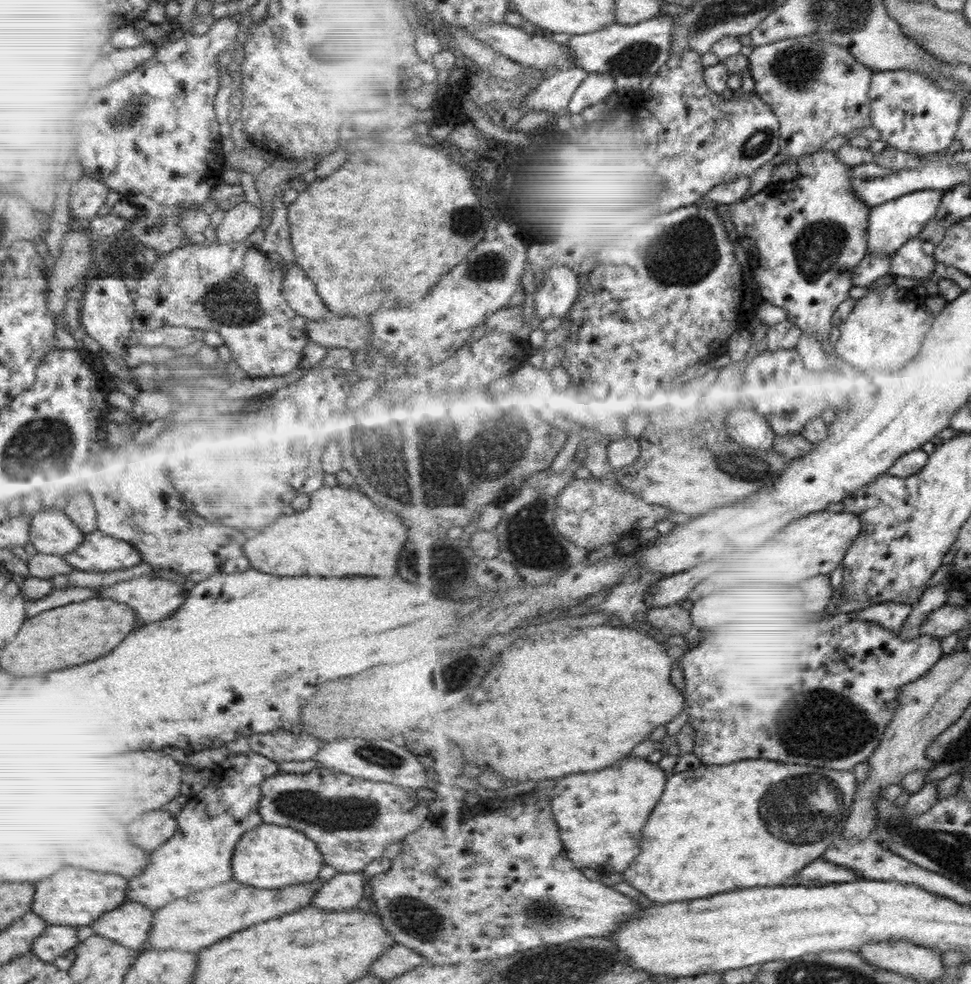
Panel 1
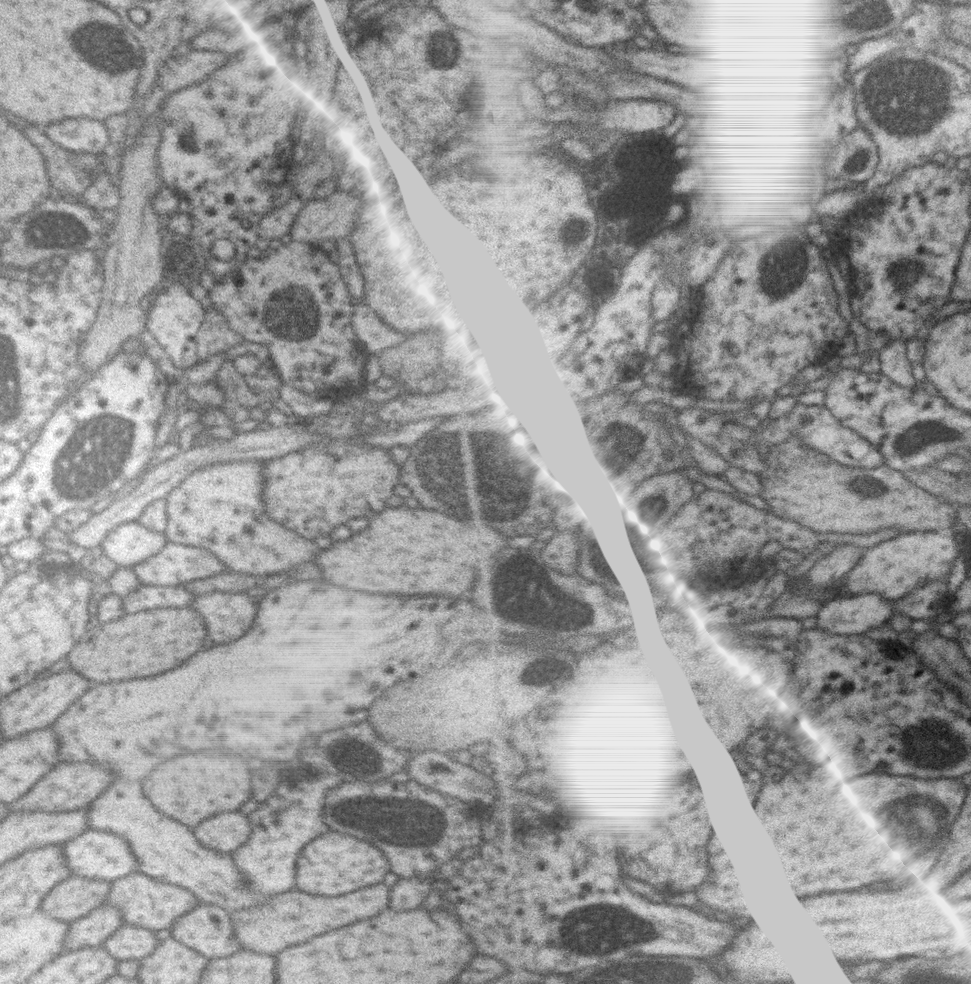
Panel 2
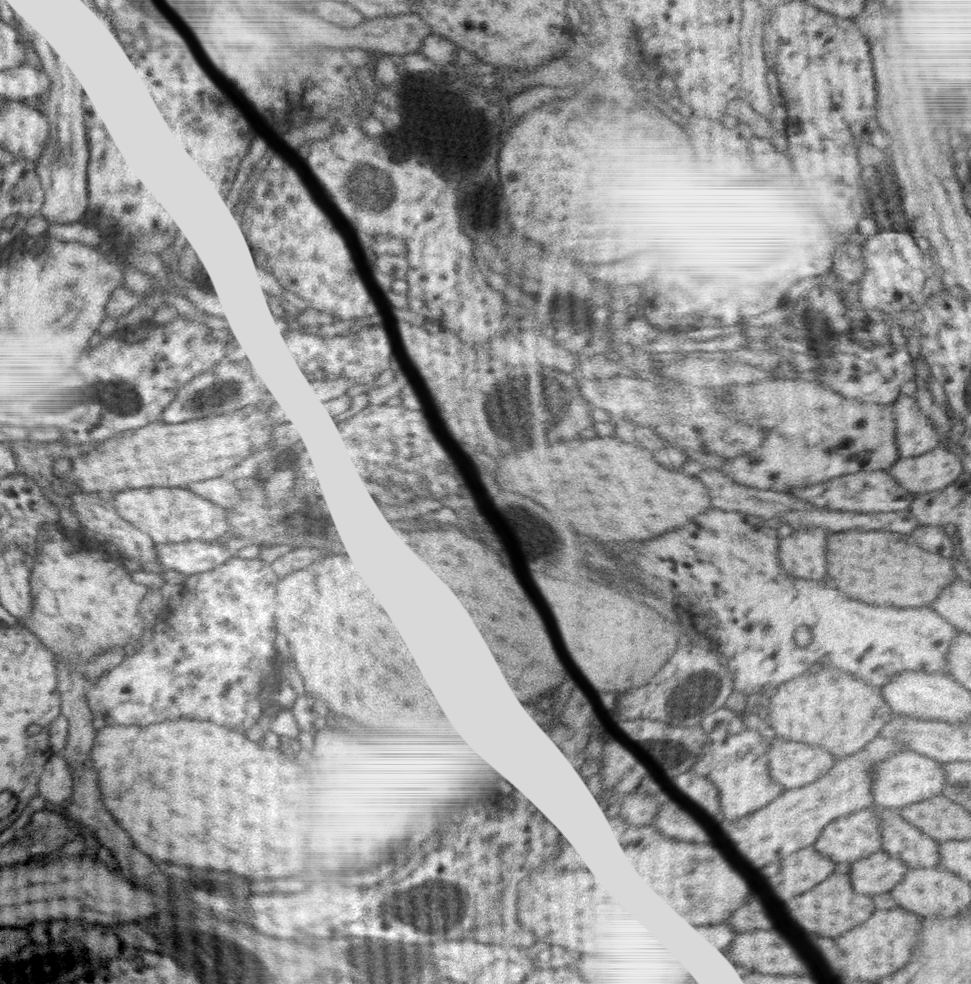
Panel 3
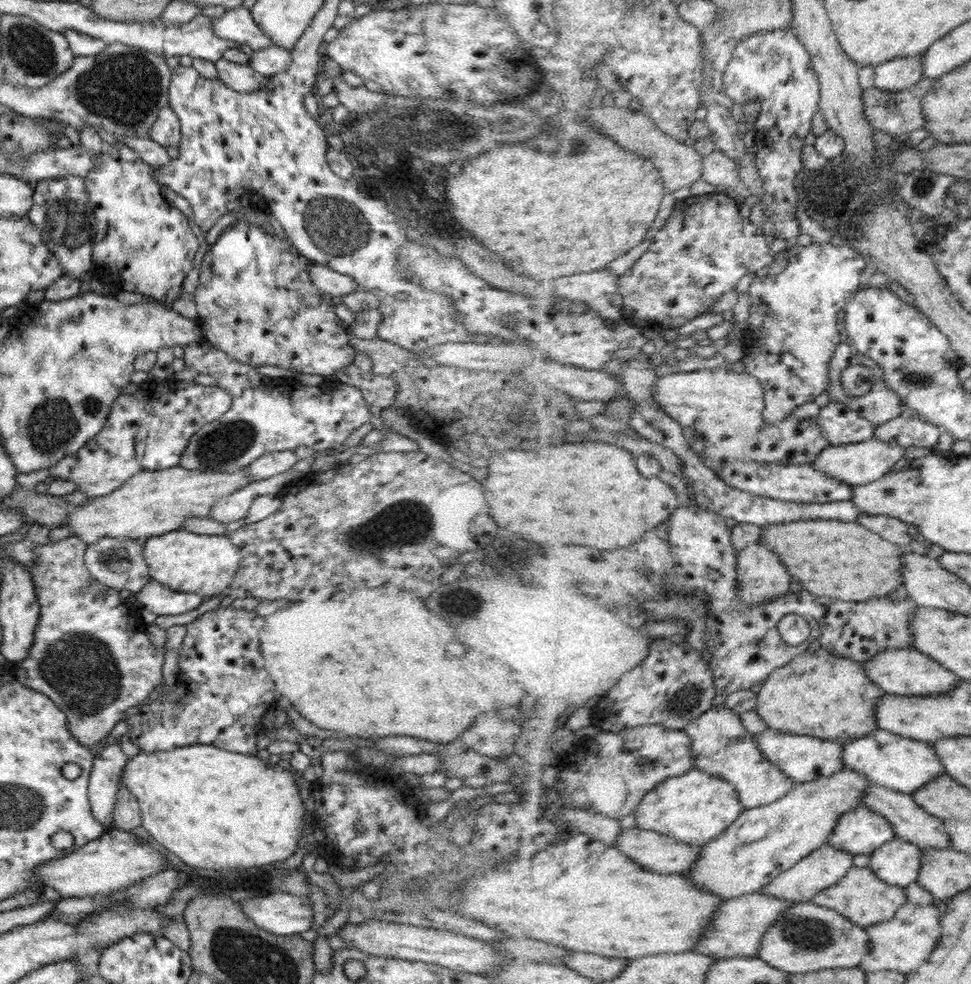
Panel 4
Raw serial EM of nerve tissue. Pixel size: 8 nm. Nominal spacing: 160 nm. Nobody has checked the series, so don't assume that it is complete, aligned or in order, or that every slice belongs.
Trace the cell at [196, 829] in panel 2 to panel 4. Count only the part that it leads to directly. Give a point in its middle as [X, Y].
[807, 759]

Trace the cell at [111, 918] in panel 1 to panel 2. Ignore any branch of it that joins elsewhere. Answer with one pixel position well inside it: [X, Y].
[206, 931]

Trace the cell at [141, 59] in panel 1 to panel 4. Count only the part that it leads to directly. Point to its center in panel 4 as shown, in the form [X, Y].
[739, 15]

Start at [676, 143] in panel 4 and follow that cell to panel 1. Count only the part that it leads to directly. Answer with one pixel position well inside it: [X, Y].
[235, 225]

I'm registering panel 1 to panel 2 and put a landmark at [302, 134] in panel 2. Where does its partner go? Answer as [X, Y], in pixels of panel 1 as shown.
[234, 131]

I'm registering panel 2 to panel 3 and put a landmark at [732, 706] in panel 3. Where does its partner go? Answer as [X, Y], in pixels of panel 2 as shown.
[313, 770]

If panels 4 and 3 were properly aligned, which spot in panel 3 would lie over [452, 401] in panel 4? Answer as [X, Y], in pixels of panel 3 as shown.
[448, 385]

